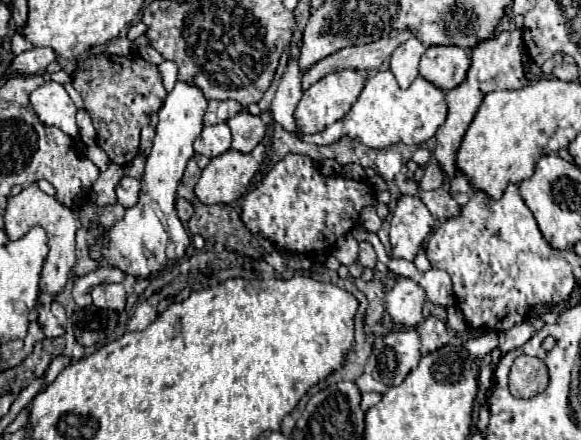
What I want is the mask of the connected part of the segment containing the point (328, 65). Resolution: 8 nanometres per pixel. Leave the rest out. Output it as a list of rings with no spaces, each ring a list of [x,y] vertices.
[[[412,28],[400,30],[396,36],[386,36],[376,42],[364,44],[364,46],[348,46],[342,48],[322,60],[318,60],[314,66],[302,72],[302,90],[310,88],[314,82],[324,78],[326,74],[342,68],[354,68],[354,70],[376,70],[390,54],[408,38],[414,36]]]

